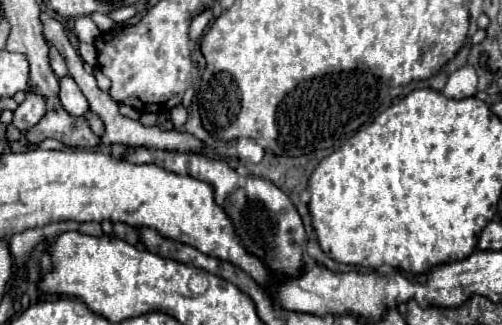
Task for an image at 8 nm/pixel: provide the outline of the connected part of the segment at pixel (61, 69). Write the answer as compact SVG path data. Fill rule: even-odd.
M50 48L50 66L52 66L52 70L54 70L54 74L56 74L58 78L68 76L66 62L64 62L64 58L58 54L58 50L56 50L56 48Z

